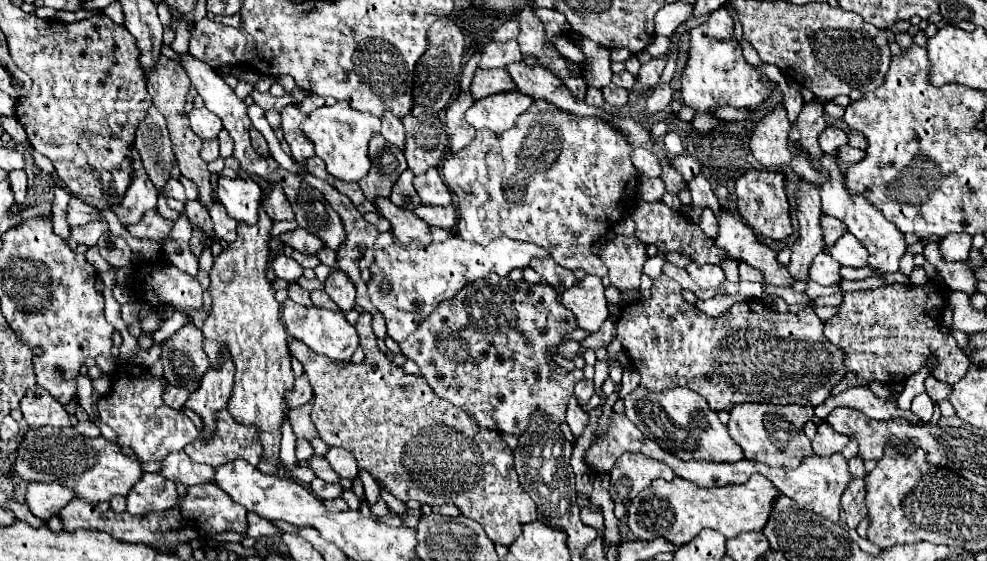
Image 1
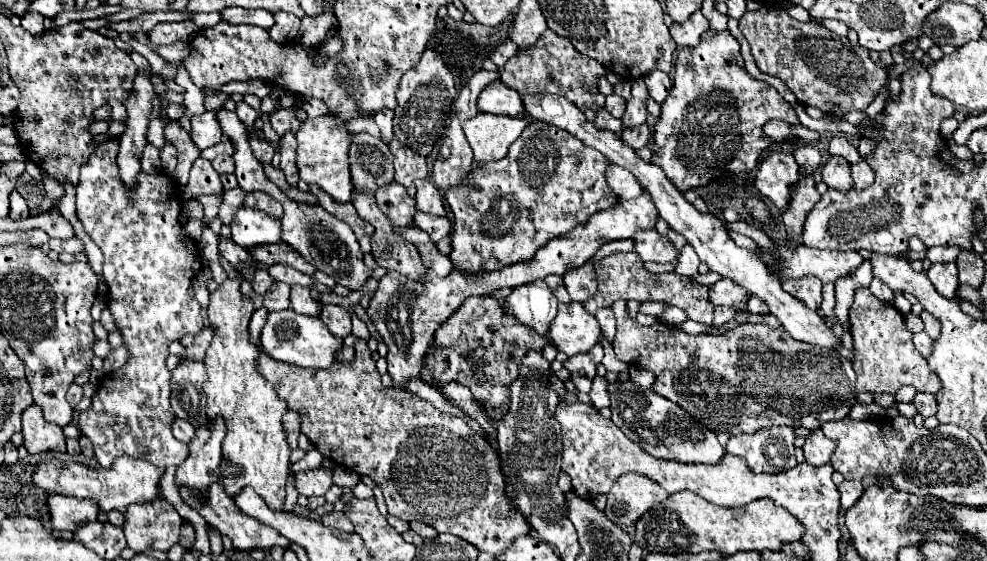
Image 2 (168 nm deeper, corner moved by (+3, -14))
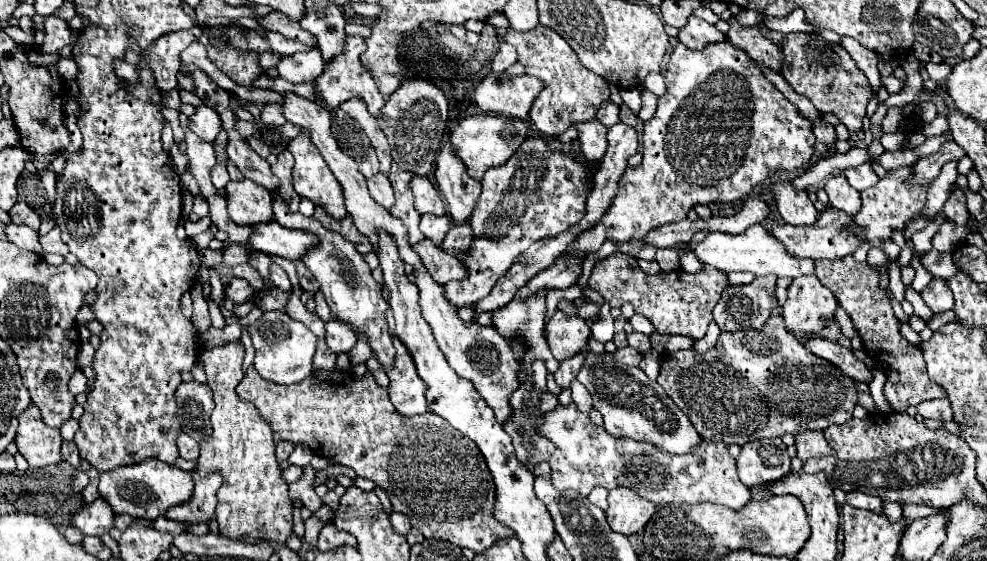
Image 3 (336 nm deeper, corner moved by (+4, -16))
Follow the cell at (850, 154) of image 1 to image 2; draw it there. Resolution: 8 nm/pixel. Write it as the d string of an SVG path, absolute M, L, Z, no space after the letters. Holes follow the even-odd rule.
M860 160L858 164L852 164L852 180L856 190L864 190L874 182L874 172L868 166L866 160Z

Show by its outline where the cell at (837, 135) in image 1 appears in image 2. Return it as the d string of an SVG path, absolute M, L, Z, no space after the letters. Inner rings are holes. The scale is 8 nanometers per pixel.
M830 156L828 162L822 166L822 180L836 190L850 190L852 188L852 180L848 178L848 170L850 164L840 158L840 156Z

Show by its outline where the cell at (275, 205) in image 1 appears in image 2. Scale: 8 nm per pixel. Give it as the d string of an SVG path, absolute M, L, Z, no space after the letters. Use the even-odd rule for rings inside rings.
M248 192L244 204L252 204L254 208L266 212L272 218L278 218L278 220L282 218L282 206L280 206L280 202L274 200L272 196L264 194L264 192Z

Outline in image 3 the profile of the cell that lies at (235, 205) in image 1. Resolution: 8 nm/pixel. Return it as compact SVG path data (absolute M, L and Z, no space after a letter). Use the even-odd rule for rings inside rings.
M271 222L271 224L255 224L249 244L251 248L271 256L301 260L309 248L319 244L319 238L311 232L289 230L289 228L283 228L281 224Z

